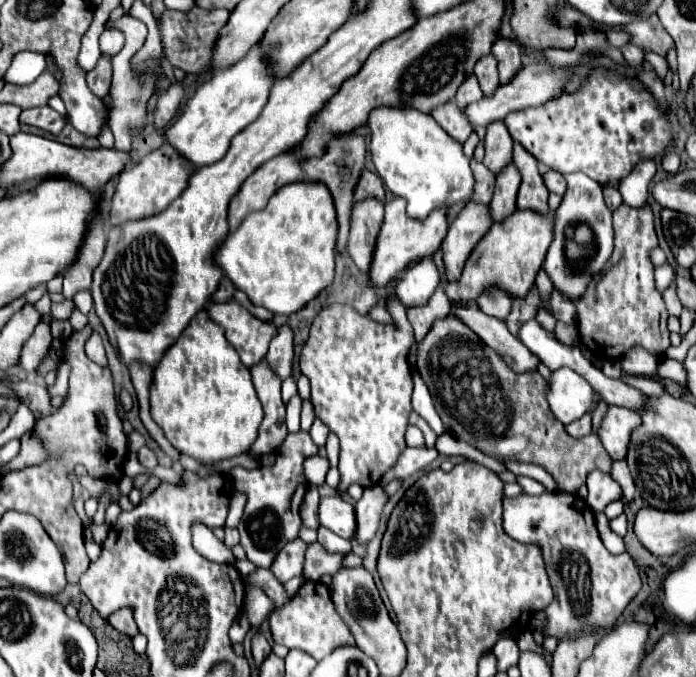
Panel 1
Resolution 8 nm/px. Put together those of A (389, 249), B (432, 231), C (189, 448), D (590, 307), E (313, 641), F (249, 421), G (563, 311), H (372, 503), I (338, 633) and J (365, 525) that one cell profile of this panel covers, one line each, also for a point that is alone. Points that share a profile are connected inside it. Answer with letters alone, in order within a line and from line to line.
A B
C F
D
E I
G
H J

